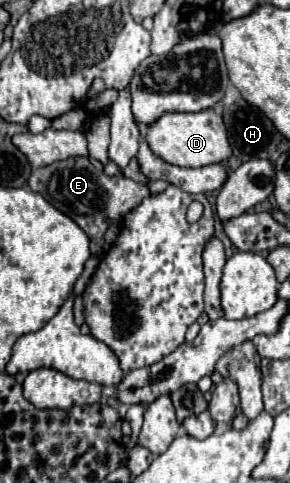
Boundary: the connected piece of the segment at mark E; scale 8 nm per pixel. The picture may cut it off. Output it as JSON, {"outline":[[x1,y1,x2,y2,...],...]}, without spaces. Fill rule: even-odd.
{"outline":[[73,157,69,161,57,161,53,165,35,169,29,177,29,187,35,193,43,195,55,209,71,217,87,233,93,245,103,239,103,233,107,229,107,223,105,223,107,217,121,223,125,213,129,213,145,197,149,197,147,183,139,183,123,175,109,177,103,171,95,169,85,157]]}

